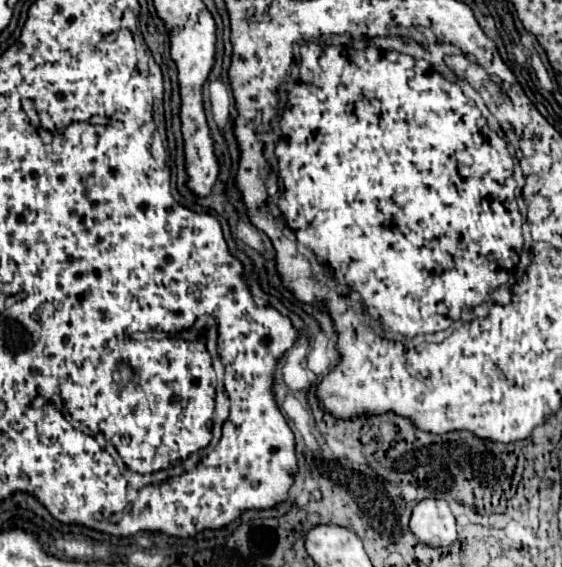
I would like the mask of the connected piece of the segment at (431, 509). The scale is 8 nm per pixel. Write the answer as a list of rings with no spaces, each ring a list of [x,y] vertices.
[[[426,498],[416,504],[410,518],[410,530],[428,546],[450,546],[458,538],[456,520],[448,502],[436,498]]]

